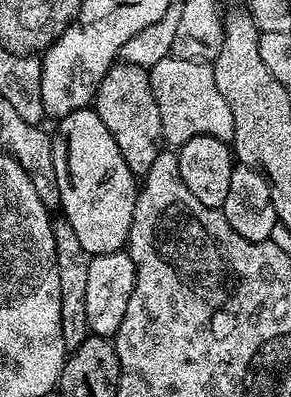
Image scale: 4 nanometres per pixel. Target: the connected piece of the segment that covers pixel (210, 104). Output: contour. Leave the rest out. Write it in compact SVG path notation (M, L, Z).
M170 57L148 68L148 72L151 93L155 93L159 105L159 121L163 121L163 139L170 148L179 149L191 137L200 135L232 140L235 117L231 117L231 105L215 85L215 73L208 62Z

